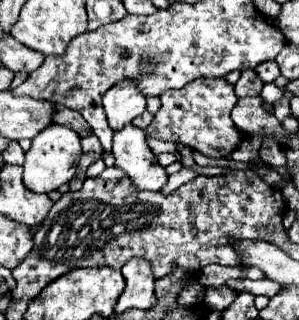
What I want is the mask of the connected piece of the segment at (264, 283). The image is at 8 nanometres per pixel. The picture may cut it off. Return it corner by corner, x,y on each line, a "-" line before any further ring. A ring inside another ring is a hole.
238,278
230,279
225,285
228,285
231,289
236,289
236,291
247,291
254,296
265,295
270,299
274,297
281,289
281,285
263,278
260,280
250,280
248,278

